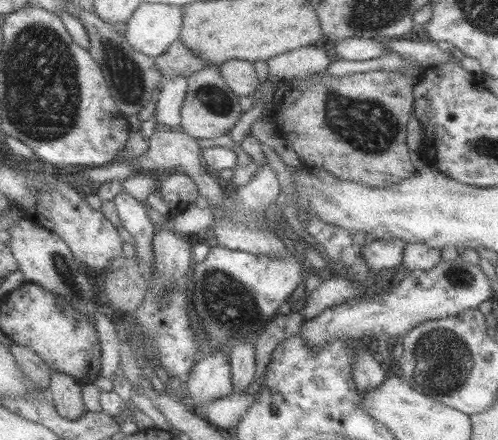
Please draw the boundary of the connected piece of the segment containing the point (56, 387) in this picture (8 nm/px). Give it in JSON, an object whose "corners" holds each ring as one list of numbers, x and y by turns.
{"corners":[[51,372,50,399,58,408,59,414,69,420,79,420,86,412,84,393,80,382,65,372]]}

